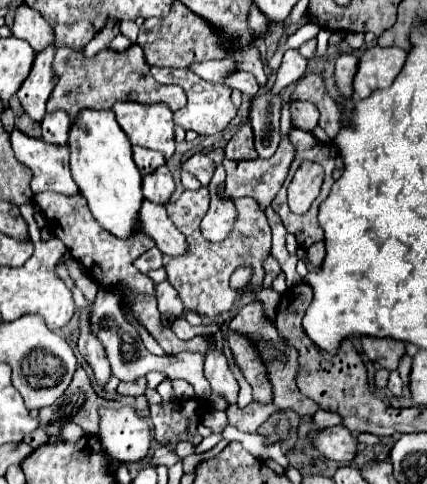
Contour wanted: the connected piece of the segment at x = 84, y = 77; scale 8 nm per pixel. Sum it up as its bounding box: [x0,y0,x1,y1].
[48,45,186,119]

